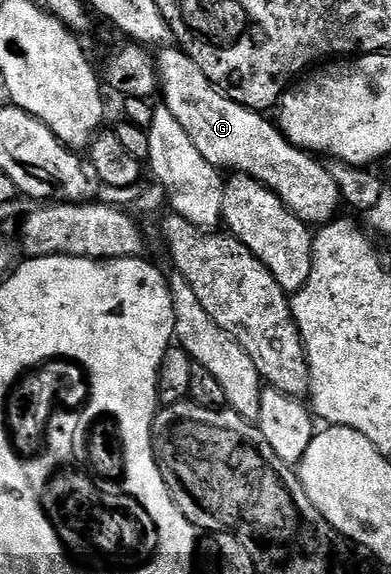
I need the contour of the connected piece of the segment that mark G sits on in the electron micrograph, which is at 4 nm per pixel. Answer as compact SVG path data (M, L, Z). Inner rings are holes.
M162 48L155 62L159 93L162 98L165 96L164 108L179 119L183 131L191 135L191 143L199 147L199 155L203 155L207 163L263 183L310 227L327 225L338 216L337 208L342 208L343 202L328 164L322 164L314 154L290 143L280 128L270 118L270 122L265 118L268 116L264 112L243 107L220 89L213 88L203 71L199 71L197 64L180 48Z

